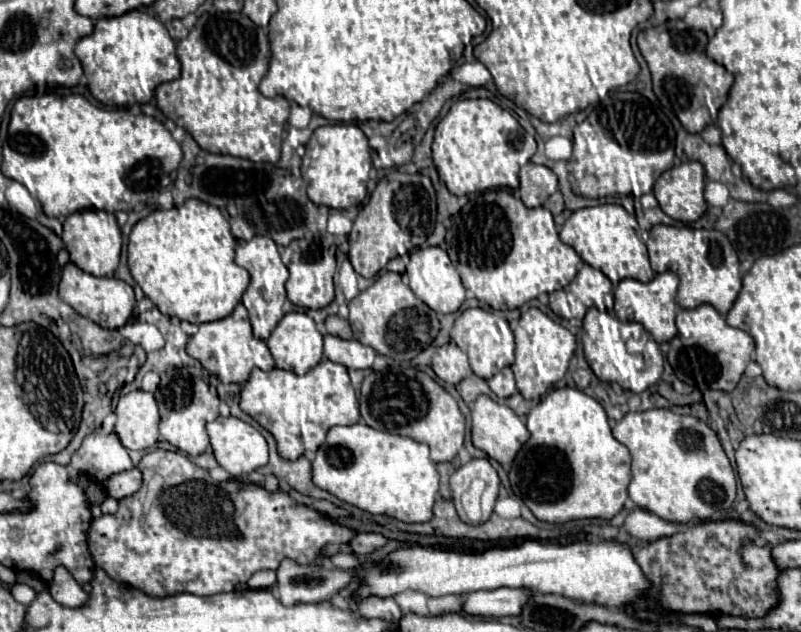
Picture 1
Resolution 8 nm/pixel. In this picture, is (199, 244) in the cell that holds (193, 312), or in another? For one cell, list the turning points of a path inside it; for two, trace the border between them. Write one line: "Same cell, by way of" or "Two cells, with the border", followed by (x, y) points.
Same cell, by way of (181, 297), (180, 251)

